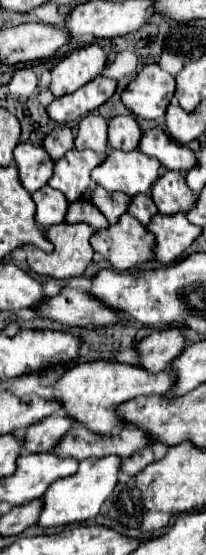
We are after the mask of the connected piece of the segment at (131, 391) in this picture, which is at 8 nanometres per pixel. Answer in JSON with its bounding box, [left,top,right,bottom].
[53,360,173,434]

